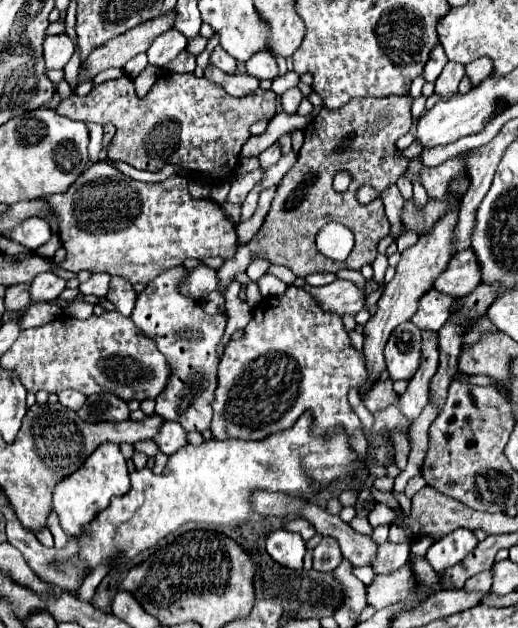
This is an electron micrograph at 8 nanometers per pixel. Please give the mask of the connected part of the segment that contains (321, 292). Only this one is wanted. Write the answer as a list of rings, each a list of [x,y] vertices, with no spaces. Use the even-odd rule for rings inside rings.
[[[335,280],[327,286],[305,286],[305,290],[331,312],[357,314],[365,306],[365,292],[351,280]]]

